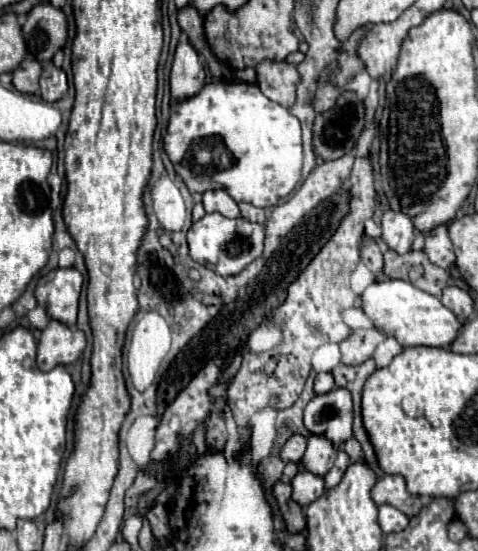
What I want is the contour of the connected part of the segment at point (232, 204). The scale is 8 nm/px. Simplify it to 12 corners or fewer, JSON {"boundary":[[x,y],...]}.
{"boundary":[[225,190],[203,194],[207,212],[239,218],[237,202]]}

